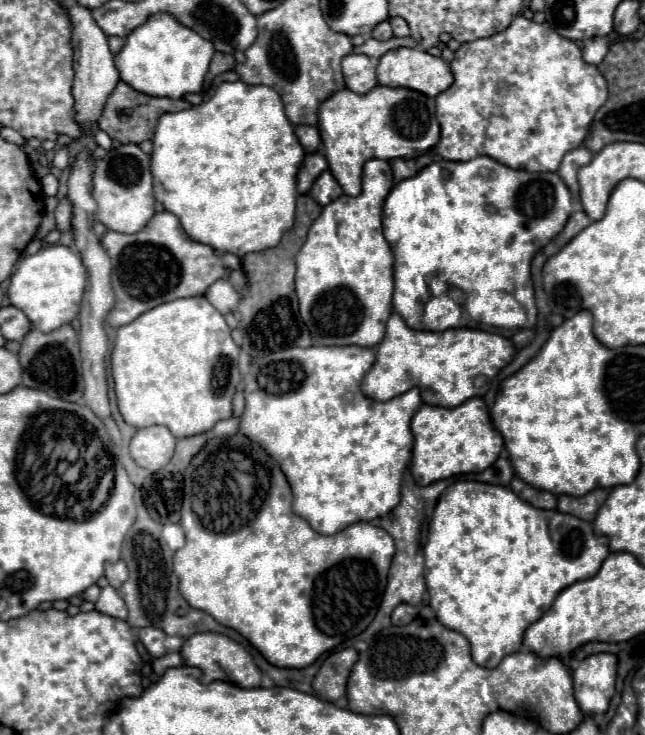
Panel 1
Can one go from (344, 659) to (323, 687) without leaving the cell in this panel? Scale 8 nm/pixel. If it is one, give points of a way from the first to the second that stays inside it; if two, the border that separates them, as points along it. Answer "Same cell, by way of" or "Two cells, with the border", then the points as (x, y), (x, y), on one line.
Same cell, by way of (340, 678)

